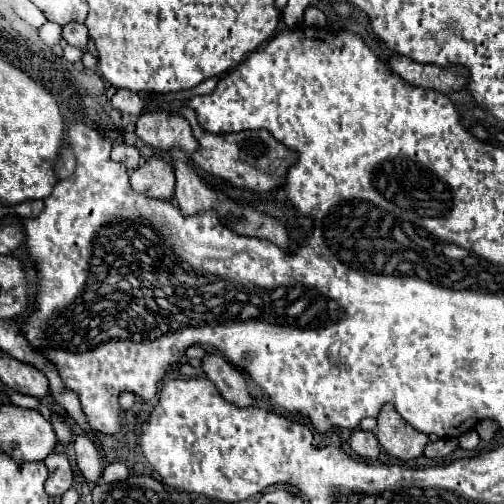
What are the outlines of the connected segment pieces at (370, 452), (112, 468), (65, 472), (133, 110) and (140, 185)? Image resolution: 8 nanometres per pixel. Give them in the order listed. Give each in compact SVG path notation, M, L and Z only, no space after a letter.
M355 429L353 435L351 435L351 439L349 439L349 445L351 445L351 449L353 449L359 457L363 457L363 459L369 459L369 461L377 461L377 459L379 459L379 451L381 451L379 441L377 441L377 437L375 437L373 433L369 433L369 431Z
M111 463L105 467L103 471L103 481L105 483L117 483L117 481L125 481L129 477L129 471L123 463Z
M51 453L45 459L49 469L49 479L45 481L45 491L49 497L61 497L73 485L73 471L63 453Z
M117 89L117 95L113 95L111 105L113 105L119 113L123 113L123 115L133 115L133 117L141 115L143 109L145 109L145 105L143 105L143 101L139 99L139 95L137 95L137 93L131 93L129 89Z
M159 157L149 159L143 167L135 169L131 175L131 187L135 193L145 197L171 201L175 195L175 173L169 163Z

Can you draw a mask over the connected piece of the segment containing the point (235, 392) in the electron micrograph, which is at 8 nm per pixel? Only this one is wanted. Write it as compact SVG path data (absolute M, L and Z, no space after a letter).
M207 353L203 357L201 369L227 401L231 401L239 407L251 405L253 399L251 399L251 393L249 393L249 387L247 387L243 375L233 365L229 365L229 361L225 361L221 355Z

